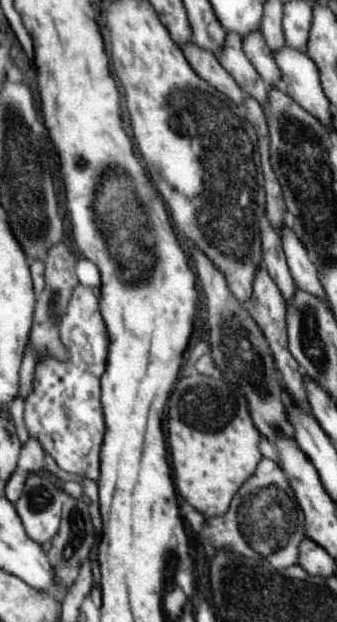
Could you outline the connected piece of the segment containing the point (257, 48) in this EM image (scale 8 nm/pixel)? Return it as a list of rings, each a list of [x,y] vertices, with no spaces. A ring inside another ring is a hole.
[[[259,29],[243,35],[242,52],[253,66],[253,70],[268,87],[281,87],[279,68],[277,68],[273,56],[269,52],[269,48],[265,46]]]

